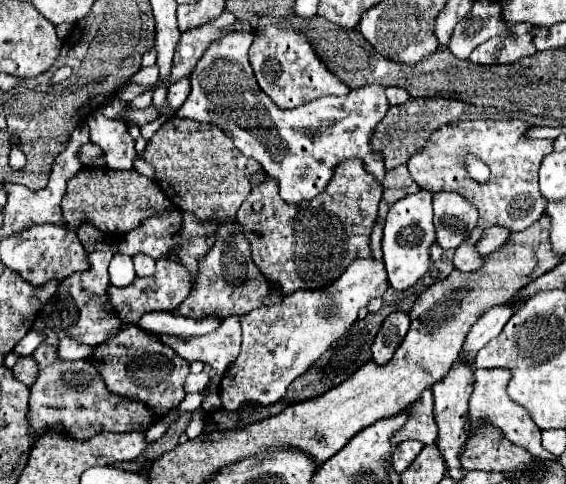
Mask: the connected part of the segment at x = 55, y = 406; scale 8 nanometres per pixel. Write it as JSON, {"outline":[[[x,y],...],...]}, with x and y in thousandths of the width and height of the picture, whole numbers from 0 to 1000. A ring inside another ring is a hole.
{"outline":[[[71,663],[60,667],[60,680],[71,680],[85,692],[85,700],[57,729],[67,750],[67,783],[53,804],[49,824],[49,899],[57,903],[57,924],[85,899],[92,886],[113,890],[131,911],[148,911],[180,890],[198,895],[230,895],[230,890],[258,890],[276,870],[286,866],[276,849],[251,837],[251,829],[216,820],[198,812],[173,762],[159,746],[110,746],[99,733],[99,721],[88,713],[102,696],[81,680]]]}

